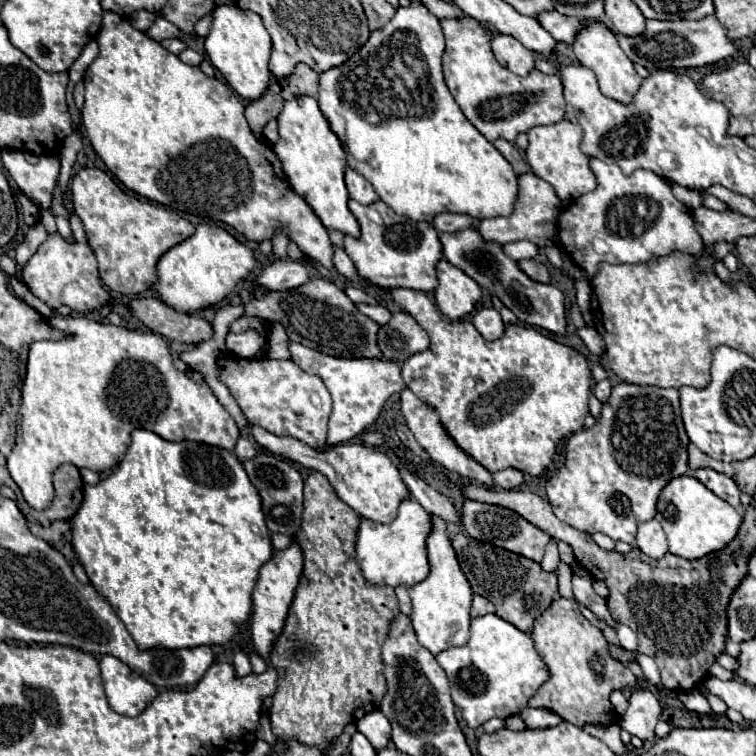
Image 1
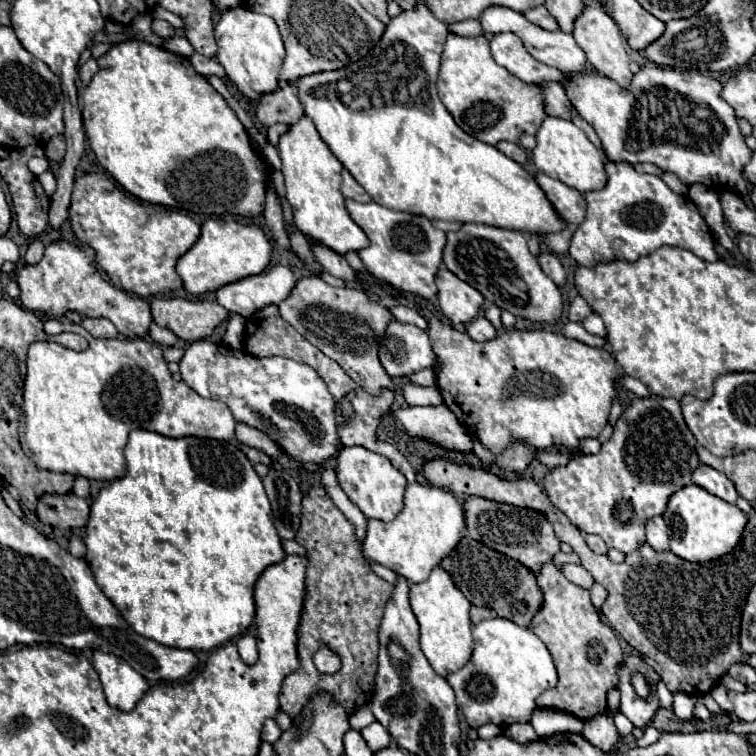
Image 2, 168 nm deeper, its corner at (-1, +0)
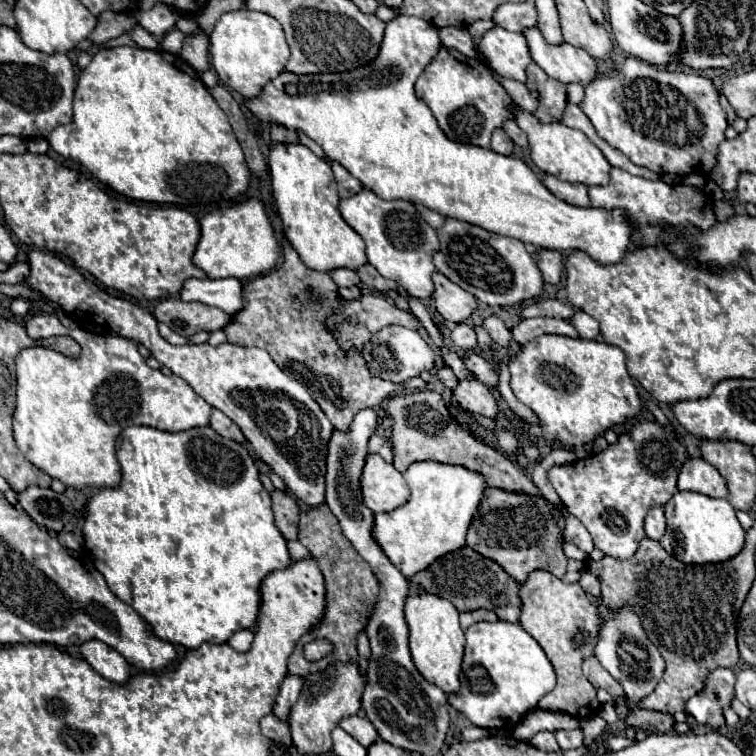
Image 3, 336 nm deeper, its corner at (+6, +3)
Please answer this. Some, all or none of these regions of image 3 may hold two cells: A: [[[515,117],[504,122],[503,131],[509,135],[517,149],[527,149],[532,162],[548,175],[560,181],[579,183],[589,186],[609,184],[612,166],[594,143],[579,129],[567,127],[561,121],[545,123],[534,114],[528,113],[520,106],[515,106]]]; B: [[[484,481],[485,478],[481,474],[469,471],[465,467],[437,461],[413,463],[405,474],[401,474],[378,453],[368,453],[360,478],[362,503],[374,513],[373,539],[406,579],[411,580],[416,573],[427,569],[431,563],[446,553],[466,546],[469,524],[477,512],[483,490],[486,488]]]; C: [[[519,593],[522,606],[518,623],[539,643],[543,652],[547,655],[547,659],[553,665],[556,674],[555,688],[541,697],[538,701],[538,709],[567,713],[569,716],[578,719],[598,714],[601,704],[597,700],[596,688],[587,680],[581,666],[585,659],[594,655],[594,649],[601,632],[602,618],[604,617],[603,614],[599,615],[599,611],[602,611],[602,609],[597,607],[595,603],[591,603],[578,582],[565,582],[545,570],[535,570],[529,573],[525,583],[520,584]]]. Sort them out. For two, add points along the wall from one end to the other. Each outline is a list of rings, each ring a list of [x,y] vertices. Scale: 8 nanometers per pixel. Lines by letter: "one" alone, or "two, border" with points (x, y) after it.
A: two, border (513, 119), (526, 134), (527, 148)
B: two, border (404, 474), (403, 478), (409, 490), (408, 498), (402, 505), (391, 511), (374, 513)
C: one

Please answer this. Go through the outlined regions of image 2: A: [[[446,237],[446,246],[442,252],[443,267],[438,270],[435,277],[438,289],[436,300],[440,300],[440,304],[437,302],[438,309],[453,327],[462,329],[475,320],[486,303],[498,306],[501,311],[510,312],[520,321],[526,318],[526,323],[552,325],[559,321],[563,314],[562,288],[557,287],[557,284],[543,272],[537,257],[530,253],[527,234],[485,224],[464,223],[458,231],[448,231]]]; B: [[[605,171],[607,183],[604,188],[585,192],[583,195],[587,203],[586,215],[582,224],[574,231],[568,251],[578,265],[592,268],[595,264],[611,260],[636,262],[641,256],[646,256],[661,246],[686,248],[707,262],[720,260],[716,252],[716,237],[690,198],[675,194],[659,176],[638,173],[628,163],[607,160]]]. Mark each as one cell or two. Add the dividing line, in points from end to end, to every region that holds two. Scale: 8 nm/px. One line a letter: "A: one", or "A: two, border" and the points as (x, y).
A: two, border (443, 267), (447, 267), (470, 284), (486, 302)
B: one

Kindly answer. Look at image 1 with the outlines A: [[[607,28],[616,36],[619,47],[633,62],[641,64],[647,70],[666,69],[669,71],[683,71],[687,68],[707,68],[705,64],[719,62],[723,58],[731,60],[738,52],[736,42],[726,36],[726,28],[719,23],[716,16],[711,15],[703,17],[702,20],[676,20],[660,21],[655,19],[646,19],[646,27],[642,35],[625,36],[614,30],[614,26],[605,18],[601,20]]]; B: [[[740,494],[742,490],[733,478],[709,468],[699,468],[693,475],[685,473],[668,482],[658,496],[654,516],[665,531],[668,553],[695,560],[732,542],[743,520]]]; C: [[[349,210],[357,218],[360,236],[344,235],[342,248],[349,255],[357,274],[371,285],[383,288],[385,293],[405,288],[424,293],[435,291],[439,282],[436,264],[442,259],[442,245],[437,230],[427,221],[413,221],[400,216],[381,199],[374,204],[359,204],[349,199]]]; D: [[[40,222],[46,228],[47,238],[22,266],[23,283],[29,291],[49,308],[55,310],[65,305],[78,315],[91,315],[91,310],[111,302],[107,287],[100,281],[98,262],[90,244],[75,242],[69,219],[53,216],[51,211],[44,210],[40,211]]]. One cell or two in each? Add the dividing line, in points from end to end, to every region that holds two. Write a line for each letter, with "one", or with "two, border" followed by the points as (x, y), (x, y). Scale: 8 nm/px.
A: one
B: two, border (692, 475), (716, 495), (740, 511)
C: one
D: two, border (56, 216), (55, 226), (58, 233), (67, 241), (75, 242)

